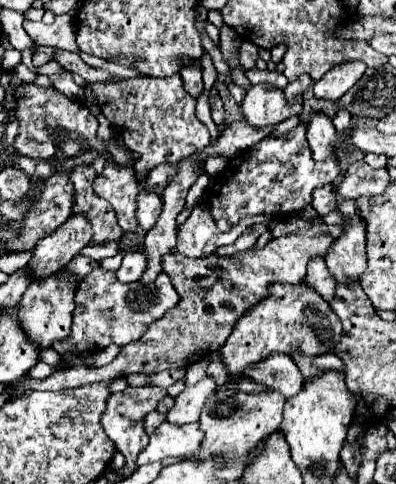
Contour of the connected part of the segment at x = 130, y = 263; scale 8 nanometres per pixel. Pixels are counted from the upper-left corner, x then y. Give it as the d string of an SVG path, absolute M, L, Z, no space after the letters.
M130 252L130 254L124 254L122 266L118 268L116 276L124 284L138 282L142 278L144 270L146 270L146 254L144 252Z

